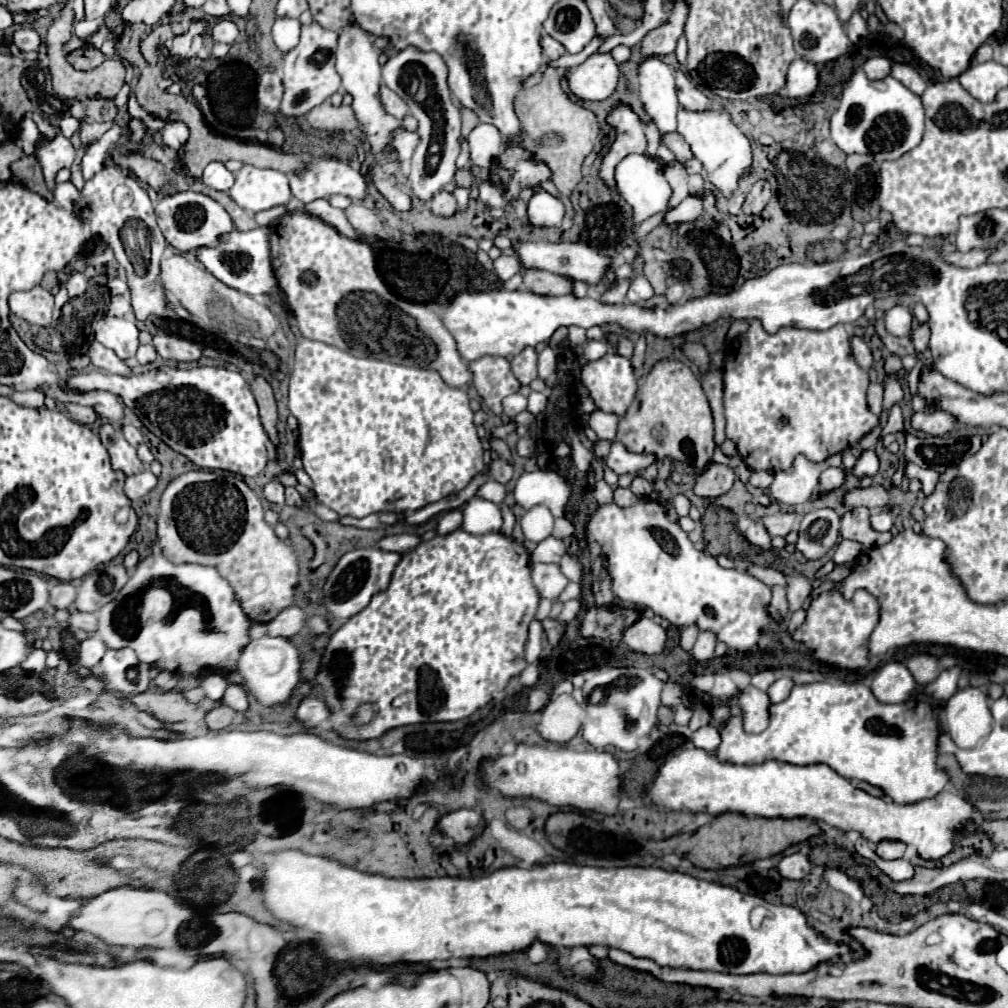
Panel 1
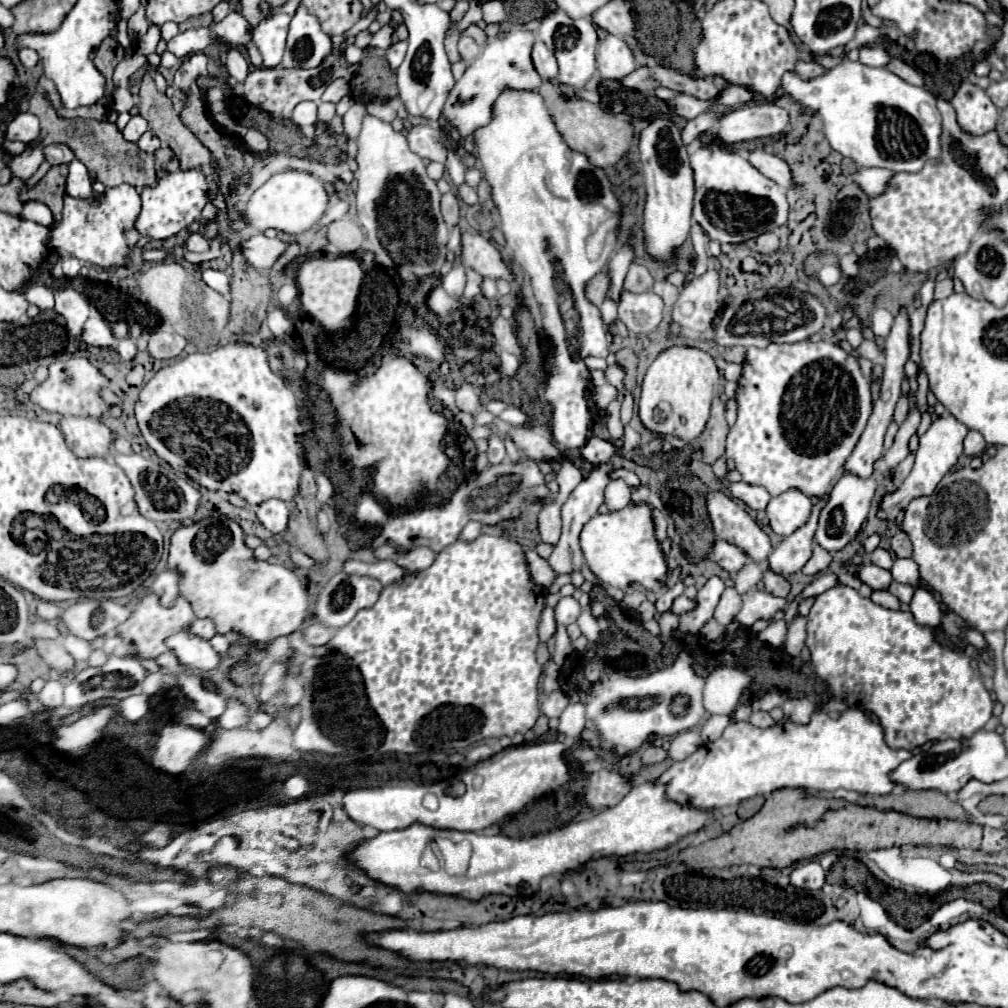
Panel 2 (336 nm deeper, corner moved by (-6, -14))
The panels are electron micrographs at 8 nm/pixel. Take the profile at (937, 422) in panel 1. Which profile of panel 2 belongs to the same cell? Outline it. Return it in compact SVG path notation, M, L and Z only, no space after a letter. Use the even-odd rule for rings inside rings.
M971 430L969 436L965 438L965 450L963 450L963 454L967 454L967 456L979 456L979 454L983 454L985 446L987 446L985 438L979 432Z

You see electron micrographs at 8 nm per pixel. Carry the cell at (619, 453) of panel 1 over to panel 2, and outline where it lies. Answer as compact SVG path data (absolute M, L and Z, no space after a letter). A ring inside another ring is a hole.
M723 478L723 482L727 484L727 488L731 490L731 494L739 500L743 500L749 508L753 510L765 510L767 502L769 502L769 492L765 492L765 488L761 486L751 486L745 482L729 482Z

